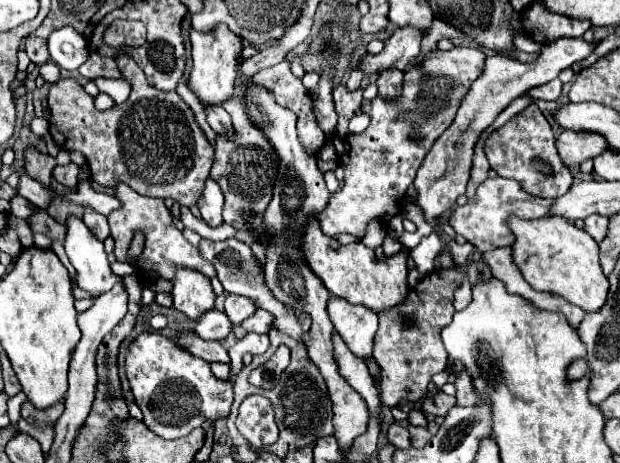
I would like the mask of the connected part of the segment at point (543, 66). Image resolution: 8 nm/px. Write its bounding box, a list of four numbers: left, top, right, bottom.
[415,38,597,224]

